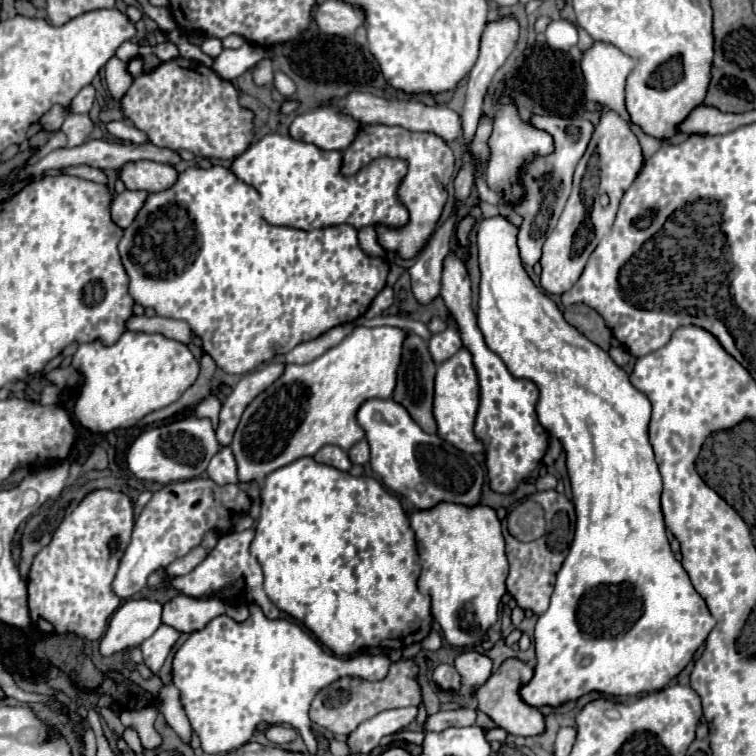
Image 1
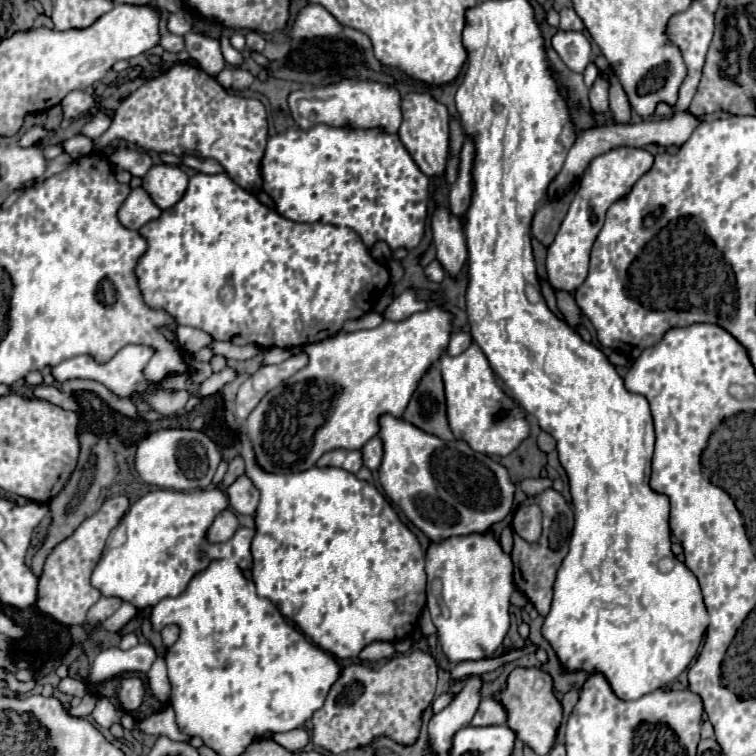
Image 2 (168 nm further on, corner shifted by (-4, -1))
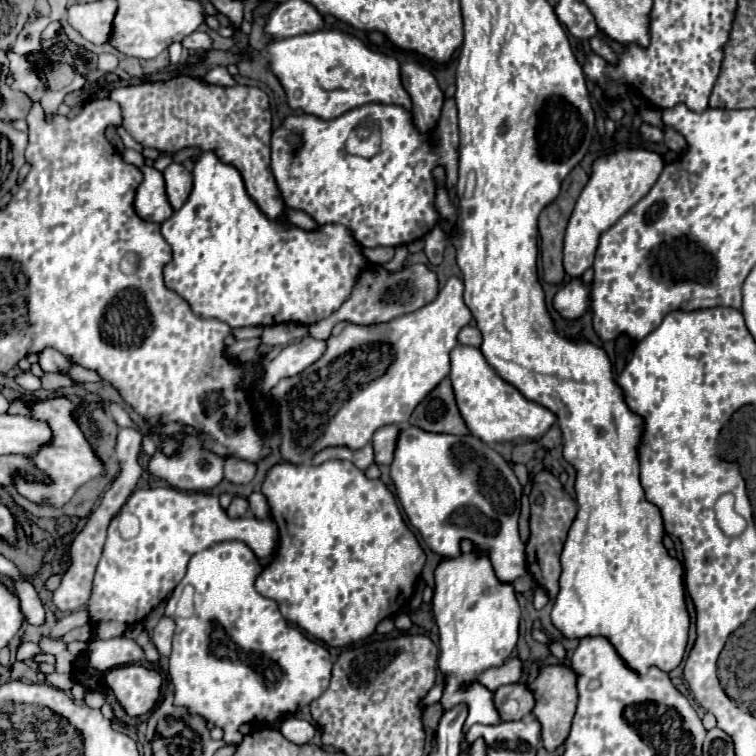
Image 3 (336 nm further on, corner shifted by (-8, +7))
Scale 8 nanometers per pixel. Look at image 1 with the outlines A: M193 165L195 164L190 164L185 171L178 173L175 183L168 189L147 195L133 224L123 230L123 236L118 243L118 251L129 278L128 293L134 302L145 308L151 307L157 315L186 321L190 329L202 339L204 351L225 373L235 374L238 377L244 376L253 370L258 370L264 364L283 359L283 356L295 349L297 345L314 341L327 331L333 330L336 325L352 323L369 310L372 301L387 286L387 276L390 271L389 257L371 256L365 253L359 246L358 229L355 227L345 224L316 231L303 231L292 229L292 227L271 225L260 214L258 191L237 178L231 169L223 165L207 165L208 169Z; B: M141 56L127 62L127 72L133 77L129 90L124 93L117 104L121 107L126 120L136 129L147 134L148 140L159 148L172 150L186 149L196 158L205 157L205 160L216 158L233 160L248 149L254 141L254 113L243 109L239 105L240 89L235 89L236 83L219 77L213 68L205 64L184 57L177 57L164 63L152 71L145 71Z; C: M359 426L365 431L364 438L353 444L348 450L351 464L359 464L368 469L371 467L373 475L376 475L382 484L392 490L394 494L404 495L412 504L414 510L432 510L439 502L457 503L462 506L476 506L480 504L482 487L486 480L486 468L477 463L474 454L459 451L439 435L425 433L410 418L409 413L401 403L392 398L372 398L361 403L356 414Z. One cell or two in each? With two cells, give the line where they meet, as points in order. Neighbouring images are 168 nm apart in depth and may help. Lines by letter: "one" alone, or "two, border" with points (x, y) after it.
A: one
B: one
C: two, border (364, 437), (369, 445), (368, 465)

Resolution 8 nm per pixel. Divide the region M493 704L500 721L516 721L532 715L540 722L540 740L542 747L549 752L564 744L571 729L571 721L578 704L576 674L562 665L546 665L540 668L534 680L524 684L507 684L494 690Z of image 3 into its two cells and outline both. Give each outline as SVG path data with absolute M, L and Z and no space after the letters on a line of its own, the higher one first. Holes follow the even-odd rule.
M546 665L540 668L534 680L526 683L526 687L533 693L534 706L531 715L540 722L540 740L542 747L549 752L564 744L571 729L571 721L578 704L578 690L576 674L570 668L562 665Z
M507 684L494 690L493 704L500 721L516 721L532 713L534 706L533 693L526 684Z

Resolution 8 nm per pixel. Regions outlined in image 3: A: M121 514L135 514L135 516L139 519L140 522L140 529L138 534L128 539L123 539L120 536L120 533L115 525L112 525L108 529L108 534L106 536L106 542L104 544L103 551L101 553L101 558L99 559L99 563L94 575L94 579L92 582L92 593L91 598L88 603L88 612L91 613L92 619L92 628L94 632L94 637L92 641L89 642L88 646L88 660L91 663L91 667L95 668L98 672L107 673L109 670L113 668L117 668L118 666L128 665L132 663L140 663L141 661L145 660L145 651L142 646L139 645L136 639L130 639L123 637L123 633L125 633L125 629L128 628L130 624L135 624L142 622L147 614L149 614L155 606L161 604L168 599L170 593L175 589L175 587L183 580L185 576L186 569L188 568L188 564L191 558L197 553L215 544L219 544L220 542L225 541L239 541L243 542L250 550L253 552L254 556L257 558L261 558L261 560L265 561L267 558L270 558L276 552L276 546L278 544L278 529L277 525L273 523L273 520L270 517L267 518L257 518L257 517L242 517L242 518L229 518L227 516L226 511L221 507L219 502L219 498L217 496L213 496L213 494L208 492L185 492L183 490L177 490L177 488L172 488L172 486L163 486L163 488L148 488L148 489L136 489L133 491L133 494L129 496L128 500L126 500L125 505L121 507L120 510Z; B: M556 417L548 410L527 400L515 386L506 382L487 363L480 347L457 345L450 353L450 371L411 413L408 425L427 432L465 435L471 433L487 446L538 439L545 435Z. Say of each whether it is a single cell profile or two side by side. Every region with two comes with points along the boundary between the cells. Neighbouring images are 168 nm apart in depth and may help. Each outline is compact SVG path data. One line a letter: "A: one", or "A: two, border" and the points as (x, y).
A: two, border (122, 636), (118, 635), (107, 639), (93, 637)
B: two, border (449, 377), (458, 412), (468, 432)

